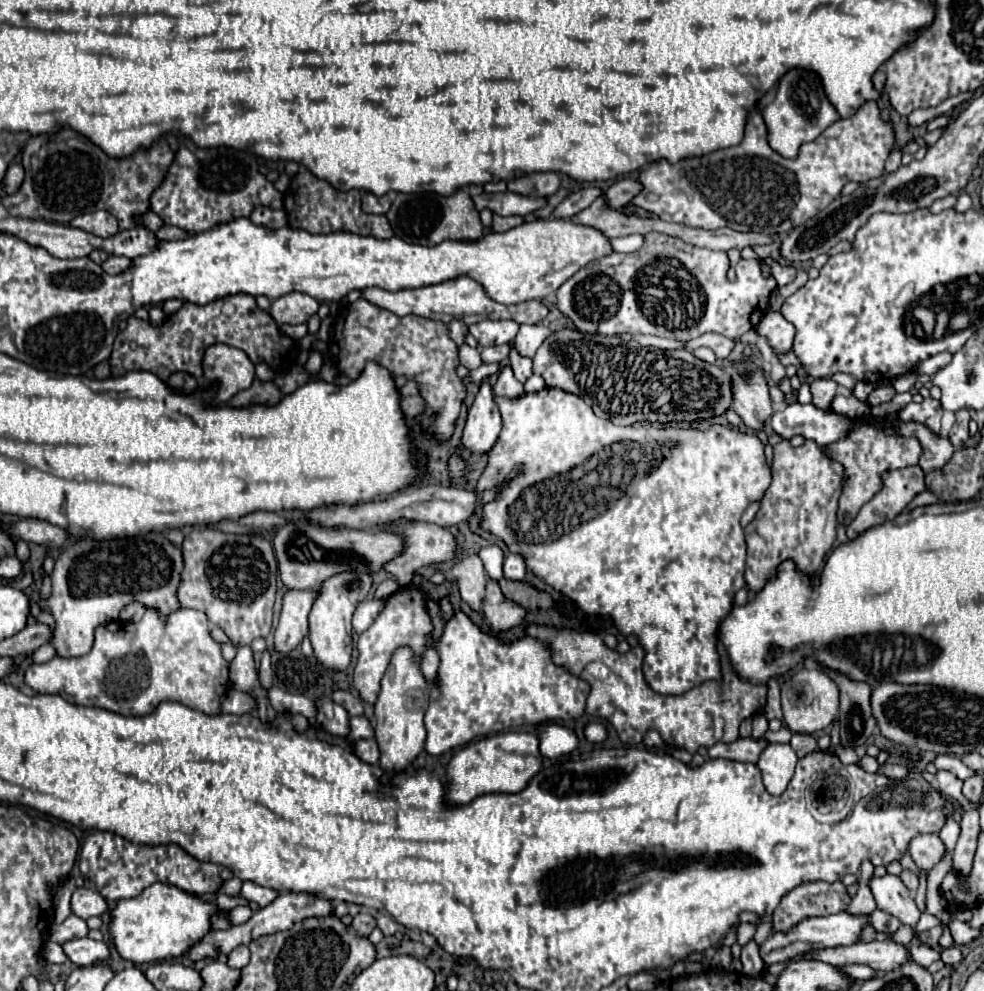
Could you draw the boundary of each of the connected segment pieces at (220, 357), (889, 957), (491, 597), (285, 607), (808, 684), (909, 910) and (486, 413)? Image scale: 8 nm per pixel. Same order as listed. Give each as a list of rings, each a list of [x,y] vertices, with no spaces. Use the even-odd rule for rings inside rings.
[[[214,344],[204,354],[204,380],[206,384],[218,382],[214,406],[228,402],[236,392],[246,390],[254,380],[254,364],[250,358],[228,344]]]
[[[890,938],[872,940],[872,942],[858,942],[852,946],[834,946],[834,948],[810,950],[804,956],[808,960],[822,960],[822,962],[828,962],[834,966],[868,964],[880,972],[898,970],[900,966],[904,966],[912,960],[908,946],[902,946]]]
[[[488,580],[482,610],[484,610],[484,620],[492,632],[502,632],[502,630],[520,626],[522,616],[526,614],[526,610],[522,606],[506,600],[498,582],[492,582],[492,580]]]
[[[288,590],[282,600],[280,620],[274,632],[278,652],[290,652],[308,636],[308,614],[320,590]]]
[[[814,666],[802,668],[782,686],[784,722],[792,732],[800,732],[800,734],[814,734],[818,730],[824,730],[826,726],[832,724],[832,720],[838,714],[838,700],[840,700],[838,686],[826,672]]]
[[[886,874],[882,878],[872,878],[870,888],[880,910],[896,916],[906,926],[918,924],[920,910],[914,904],[912,892],[904,886],[904,882],[898,876]]]
[[[482,382],[474,404],[468,408],[468,418],[462,434],[462,444],[470,452],[488,452],[502,430],[502,418],[490,382]]]

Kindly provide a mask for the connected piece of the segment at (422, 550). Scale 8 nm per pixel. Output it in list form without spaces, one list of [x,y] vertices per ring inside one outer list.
[[[394,524],[396,532],[406,536],[406,552],[386,564],[386,572],[396,576],[400,586],[412,580],[412,574],[428,564],[440,564],[456,558],[454,536],[436,524]]]

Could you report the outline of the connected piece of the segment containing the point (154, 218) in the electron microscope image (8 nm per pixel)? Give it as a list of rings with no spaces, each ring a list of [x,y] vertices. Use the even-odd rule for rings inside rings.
[[[146,212],[146,214],[140,218],[140,224],[146,226],[146,228],[150,228],[150,230],[154,230],[154,232],[162,228],[162,220],[160,220],[160,216],[154,214],[154,212]]]

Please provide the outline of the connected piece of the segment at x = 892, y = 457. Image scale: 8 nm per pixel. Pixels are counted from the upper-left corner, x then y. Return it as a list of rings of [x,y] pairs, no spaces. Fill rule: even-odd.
[[[858,424],[846,436],[846,440],[840,440],[840,442],[826,446],[826,452],[830,458],[838,460],[846,468],[846,484],[844,484],[844,490],[840,496],[838,522],[848,526],[850,520],[854,520],[854,516],[858,514],[858,508],[862,508],[862,504],[870,502],[874,492],[878,492],[878,484],[882,484],[882,480],[878,480],[878,476],[882,476],[882,472],[886,468],[906,468],[906,466],[918,464],[922,448],[920,448],[918,440],[898,436],[890,428],[882,430],[878,426]]]

